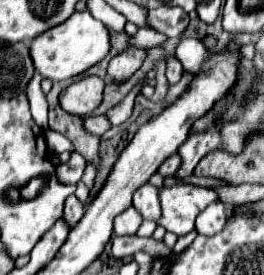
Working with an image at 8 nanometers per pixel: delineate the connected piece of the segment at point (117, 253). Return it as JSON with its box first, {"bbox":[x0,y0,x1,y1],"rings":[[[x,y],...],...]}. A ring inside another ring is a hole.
{"bbox":[113,236,171,258],"rings":[[[113,236],[113,256],[115,258],[125,258],[129,254],[135,254],[137,250],[147,250],[151,256],[167,258],[171,252],[163,242],[155,242],[153,238],[139,238],[139,236]]]}

